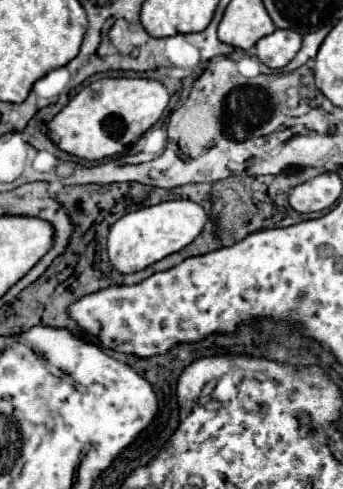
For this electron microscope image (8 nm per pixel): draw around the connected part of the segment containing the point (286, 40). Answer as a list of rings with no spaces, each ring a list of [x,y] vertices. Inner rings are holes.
[[[275,30],[255,44],[255,56],[269,68],[287,66],[301,48],[301,34],[295,30]]]

